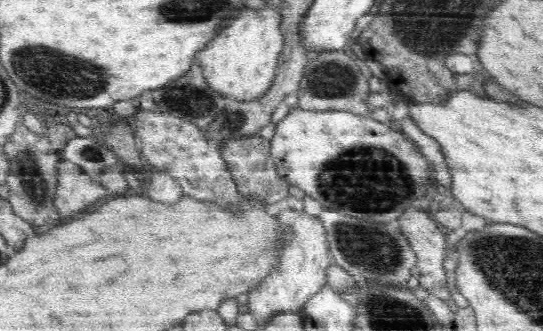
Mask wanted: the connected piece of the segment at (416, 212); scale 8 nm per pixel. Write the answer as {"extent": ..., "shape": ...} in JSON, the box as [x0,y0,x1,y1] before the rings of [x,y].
{"extent":[399,205,452,299],"shape":[[[427,205],[423,208],[407,208],[403,215],[400,215],[399,227],[400,232],[405,236],[405,239],[410,243],[411,249],[414,251],[417,261],[411,268],[411,276],[413,279],[418,279],[420,286],[427,289],[427,291],[443,299],[449,297],[449,292],[452,289],[445,289],[445,269],[443,269],[443,261],[445,261],[445,233],[439,231],[439,227],[433,223],[432,213],[427,215]]]}

